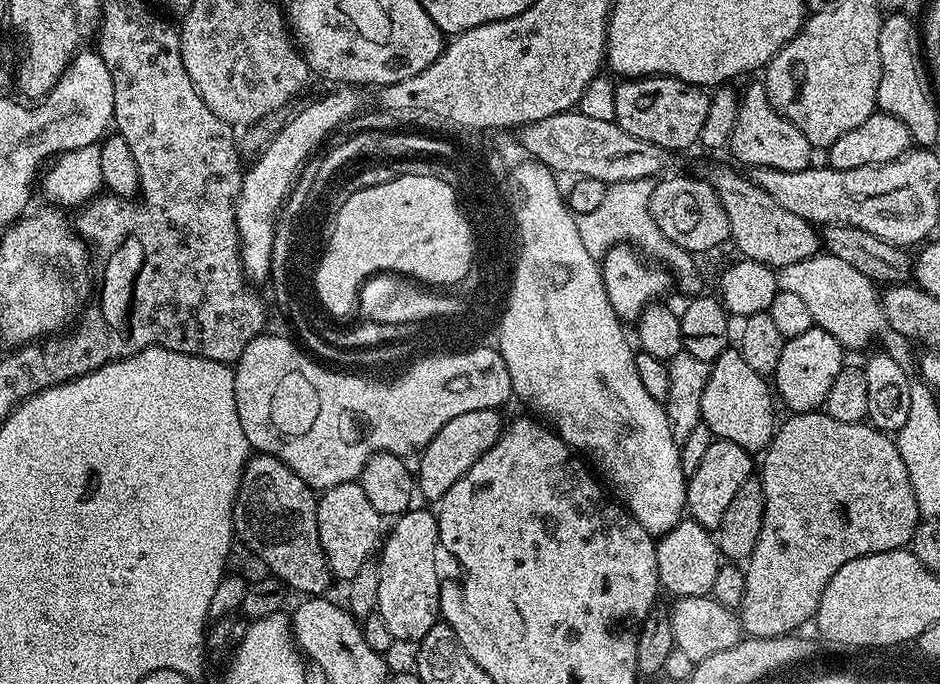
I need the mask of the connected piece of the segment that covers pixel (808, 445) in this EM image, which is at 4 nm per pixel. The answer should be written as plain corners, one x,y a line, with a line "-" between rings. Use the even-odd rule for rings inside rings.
817,410
814,412
801,412
799,414
792,414
787,417
789,420
779,425
776,430
776,437
774,437
766,451
763,453
762,459
764,459
764,465
759,465
758,468
758,479
762,490
764,491
764,517
762,518
762,534
758,534
758,546
754,546
751,556
746,561
746,571
744,577
746,578
746,594
742,598
740,607
738,609
738,619
740,621
741,629
748,636
761,636
762,638
774,638
775,636
786,636
795,633
800,630
800,627
804,623
811,621
815,617
818,606
820,605
820,599
822,594
826,590
826,586
830,582
830,578
834,578
834,574
838,574
838,570
842,566
846,566
846,562
850,562
854,558
862,558
863,556
869,556
875,552
885,552
886,550
894,550
895,548
908,548
912,542
912,535
916,532
917,526
921,522
920,511
918,510
918,502
914,502
914,490
910,490
910,474
906,474
906,462
902,462
902,454
898,454
898,446
896,445
895,439
889,433
880,432
879,429
873,427
868,422
861,422
858,424
847,424
846,422
838,422
832,416
829,416
827,411

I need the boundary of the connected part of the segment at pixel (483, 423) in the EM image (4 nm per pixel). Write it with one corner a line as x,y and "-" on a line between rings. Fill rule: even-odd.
495,408
486,410
470,410
470,414
458,414
458,418
450,418
438,434
419,453
420,456
420,476
418,472
418,492
432,502
438,502
450,490
450,486
458,478
498,442
500,433
503,432
506,423
505,417
500,417
501,413

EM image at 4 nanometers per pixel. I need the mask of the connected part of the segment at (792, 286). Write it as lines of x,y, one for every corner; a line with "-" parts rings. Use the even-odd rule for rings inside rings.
821,250
810,258
802,258
802,262
790,262
790,266
779,268
776,286
779,291
789,292
803,300
810,310
813,325
826,330
826,334
834,334
845,350
864,348
875,340
881,340
883,351
896,360
907,361
910,341
888,324
877,285
866,274
854,270
850,262
842,262
842,258
834,258

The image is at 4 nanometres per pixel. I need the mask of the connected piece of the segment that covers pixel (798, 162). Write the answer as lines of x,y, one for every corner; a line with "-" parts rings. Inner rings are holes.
756,82
748,89
739,93
739,108
737,121
734,122
733,134
727,147
732,150
732,156
737,165
744,164
748,168
773,168
774,170
806,170
809,168
812,144
770,102
763,83

